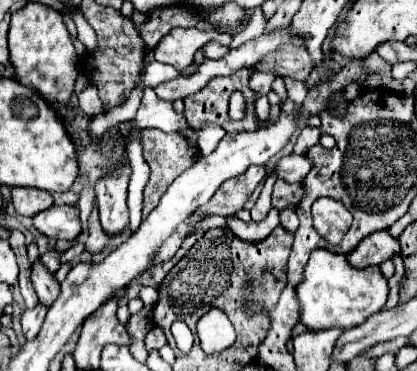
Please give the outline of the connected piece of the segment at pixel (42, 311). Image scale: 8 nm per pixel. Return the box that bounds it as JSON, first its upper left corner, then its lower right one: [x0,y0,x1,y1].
[21,304,47,340]

